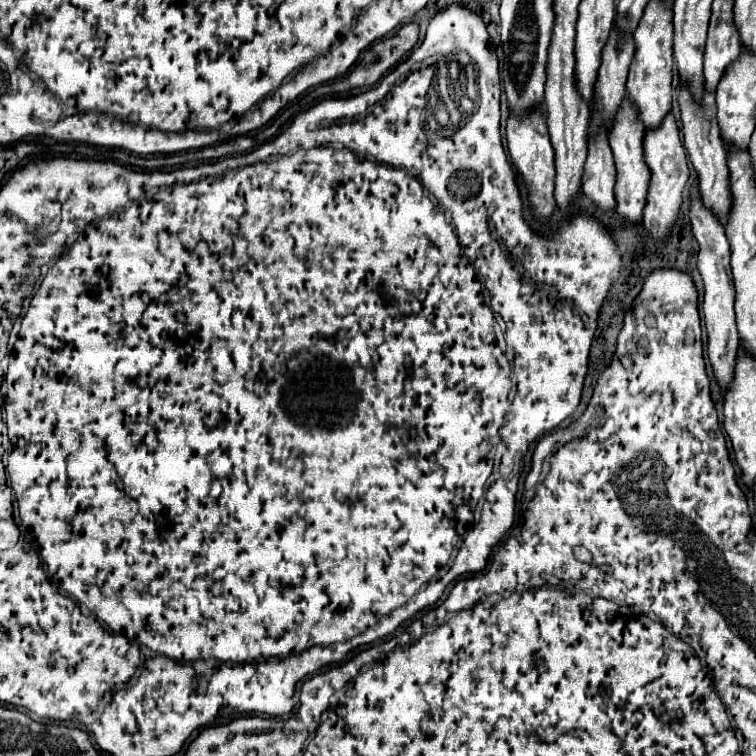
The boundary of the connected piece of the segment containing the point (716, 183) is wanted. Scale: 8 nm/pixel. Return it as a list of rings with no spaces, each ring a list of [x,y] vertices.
[[[683,89],[679,91],[679,105],[681,105],[681,123],[683,123],[683,143],[689,153],[689,159],[697,171],[697,183],[699,183],[699,195],[705,205],[705,209],[713,211],[715,217],[725,223],[727,213],[733,205],[733,195],[729,187],[729,169],[727,169],[727,149],[721,141],[719,127],[717,127],[717,107],[715,107],[715,95],[705,91],[703,105],[695,105],[689,93]]]

